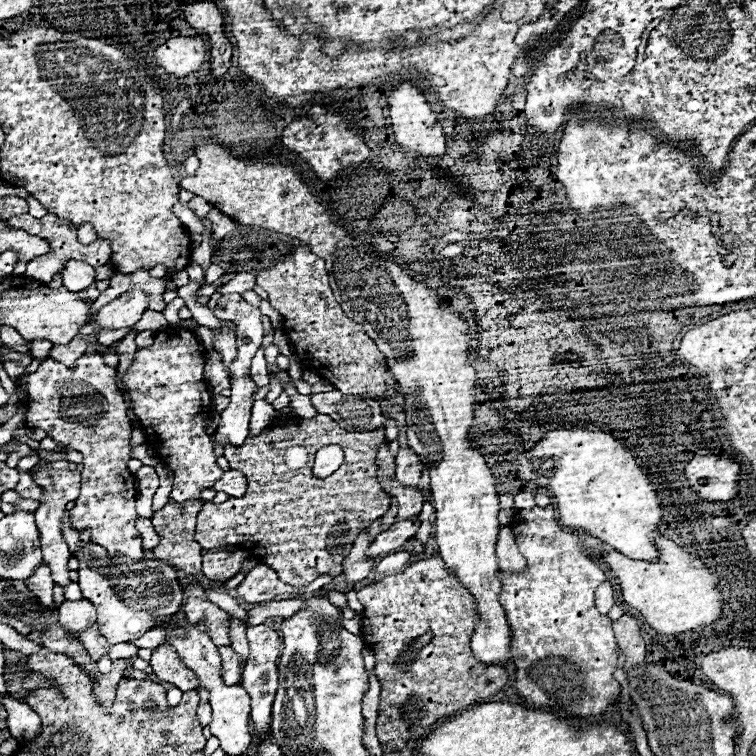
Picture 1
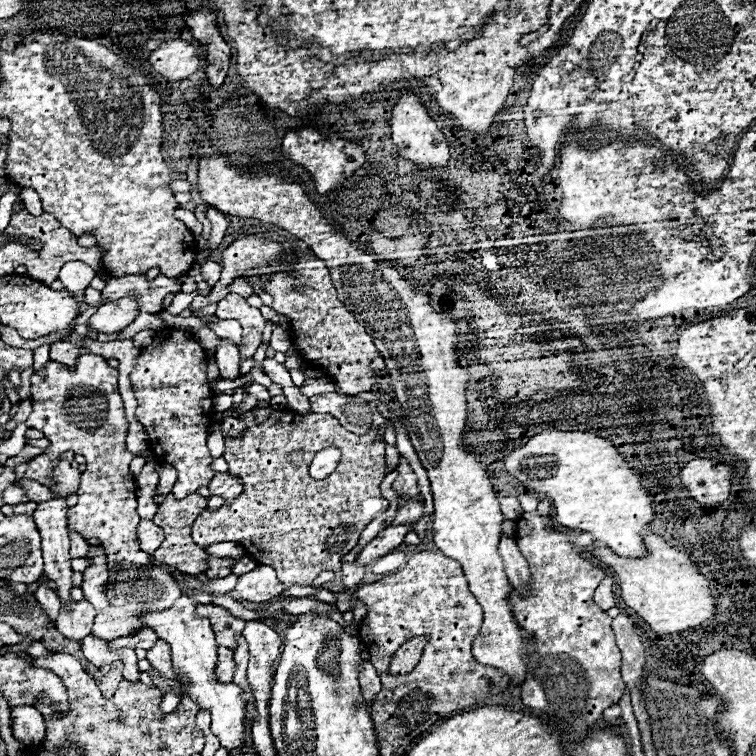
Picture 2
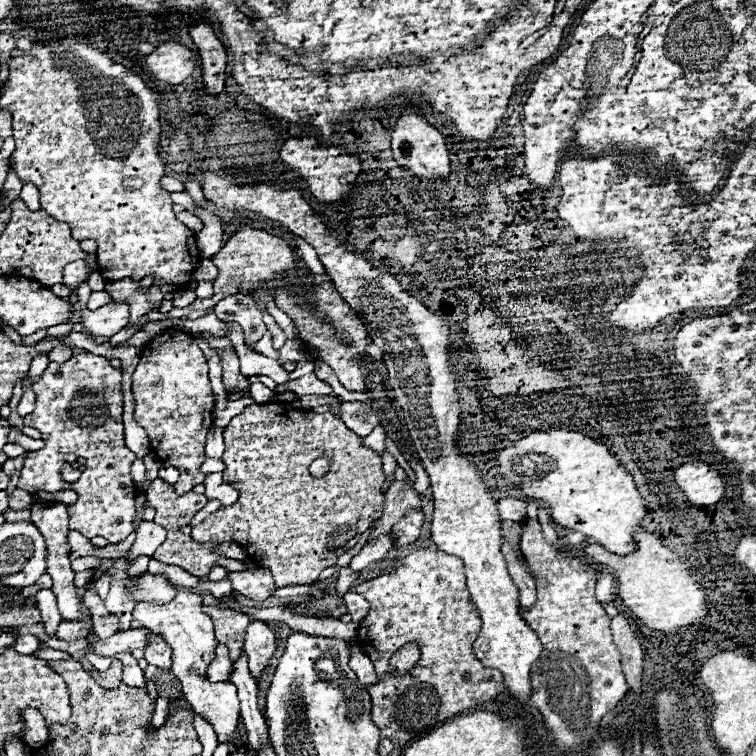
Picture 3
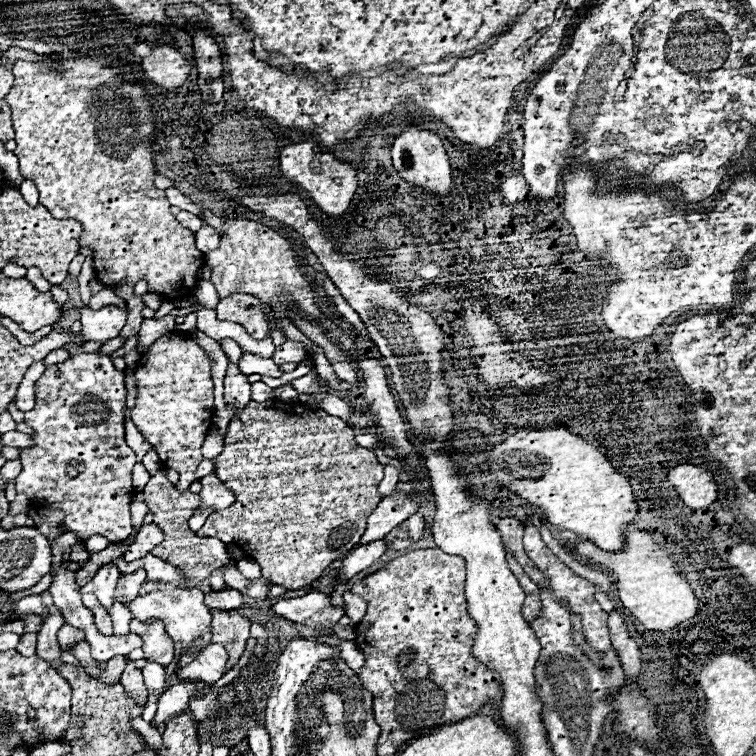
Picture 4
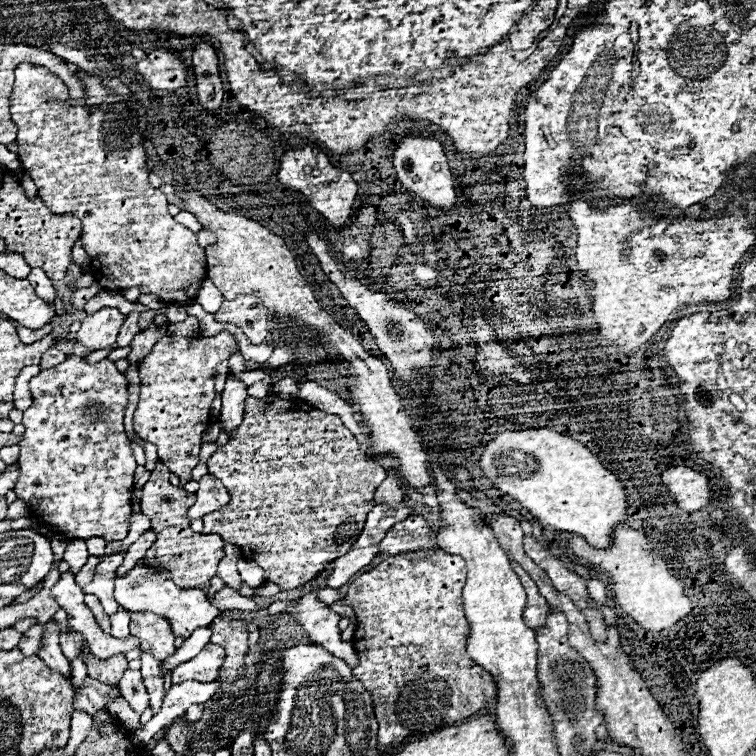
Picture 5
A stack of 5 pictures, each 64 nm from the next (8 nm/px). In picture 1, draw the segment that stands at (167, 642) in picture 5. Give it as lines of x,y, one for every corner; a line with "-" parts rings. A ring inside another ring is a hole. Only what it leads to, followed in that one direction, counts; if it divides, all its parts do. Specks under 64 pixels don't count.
164,644
162,648
156,648
152,652
150,658
150,666
154,668
156,678
174,684
176,688
180,688
182,692
188,690
196,690
198,688
198,678
194,672
190,672
182,660
178,658
178,654
174,652
174,648
170,644

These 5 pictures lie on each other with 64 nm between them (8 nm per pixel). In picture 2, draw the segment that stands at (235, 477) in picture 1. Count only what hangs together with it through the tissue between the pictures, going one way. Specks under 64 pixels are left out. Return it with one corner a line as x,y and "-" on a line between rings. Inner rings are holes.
220,472
218,476
214,476
214,480
210,480
208,488
210,488
212,496
222,496
226,502
230,502
244,490
244,484
238,476
232,476
228,472

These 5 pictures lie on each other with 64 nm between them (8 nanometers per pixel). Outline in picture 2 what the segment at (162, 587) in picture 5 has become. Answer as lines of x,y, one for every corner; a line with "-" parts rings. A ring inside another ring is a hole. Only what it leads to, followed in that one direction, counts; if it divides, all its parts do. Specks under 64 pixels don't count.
182,596
170,610
150,612
144,616
144,624
148,628
158,630
158,638
168,642
172,648
172,660
176,674
188,682
186,694
198,702
200,708
210,710
212,714
212,734
220,738
222,748
236,750
246,744
244,740
244,718
246,718
246,698
244,690
236,684
220,684
214,676
214,668
218,664
218,646
214,642
214,634
210,622
206,618
194,616
194,600

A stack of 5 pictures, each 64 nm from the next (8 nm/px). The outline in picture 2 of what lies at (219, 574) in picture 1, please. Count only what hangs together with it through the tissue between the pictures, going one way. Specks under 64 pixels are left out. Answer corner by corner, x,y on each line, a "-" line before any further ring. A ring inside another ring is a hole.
208,556
208,566
206,566
206,576
210,580
216,580
216,578
226,578
232,574
232,566
236,564
234,558
218,558
218,556

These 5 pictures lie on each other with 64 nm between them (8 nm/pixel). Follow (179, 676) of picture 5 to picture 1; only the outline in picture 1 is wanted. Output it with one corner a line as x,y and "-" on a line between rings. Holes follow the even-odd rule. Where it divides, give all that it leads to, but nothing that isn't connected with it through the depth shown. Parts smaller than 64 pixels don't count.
222,646
220,656
222,656
222,678
226,680
226,684
230,686
240,684
240,674
242,674
240,656
230,646

